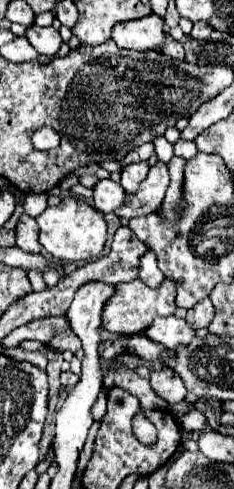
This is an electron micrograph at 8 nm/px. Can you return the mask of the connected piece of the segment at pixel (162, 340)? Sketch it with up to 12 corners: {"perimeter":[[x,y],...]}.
{"perimeter":[[168,315],[144,329],[166,349],[188,345],[194,329],[184,319]]}

